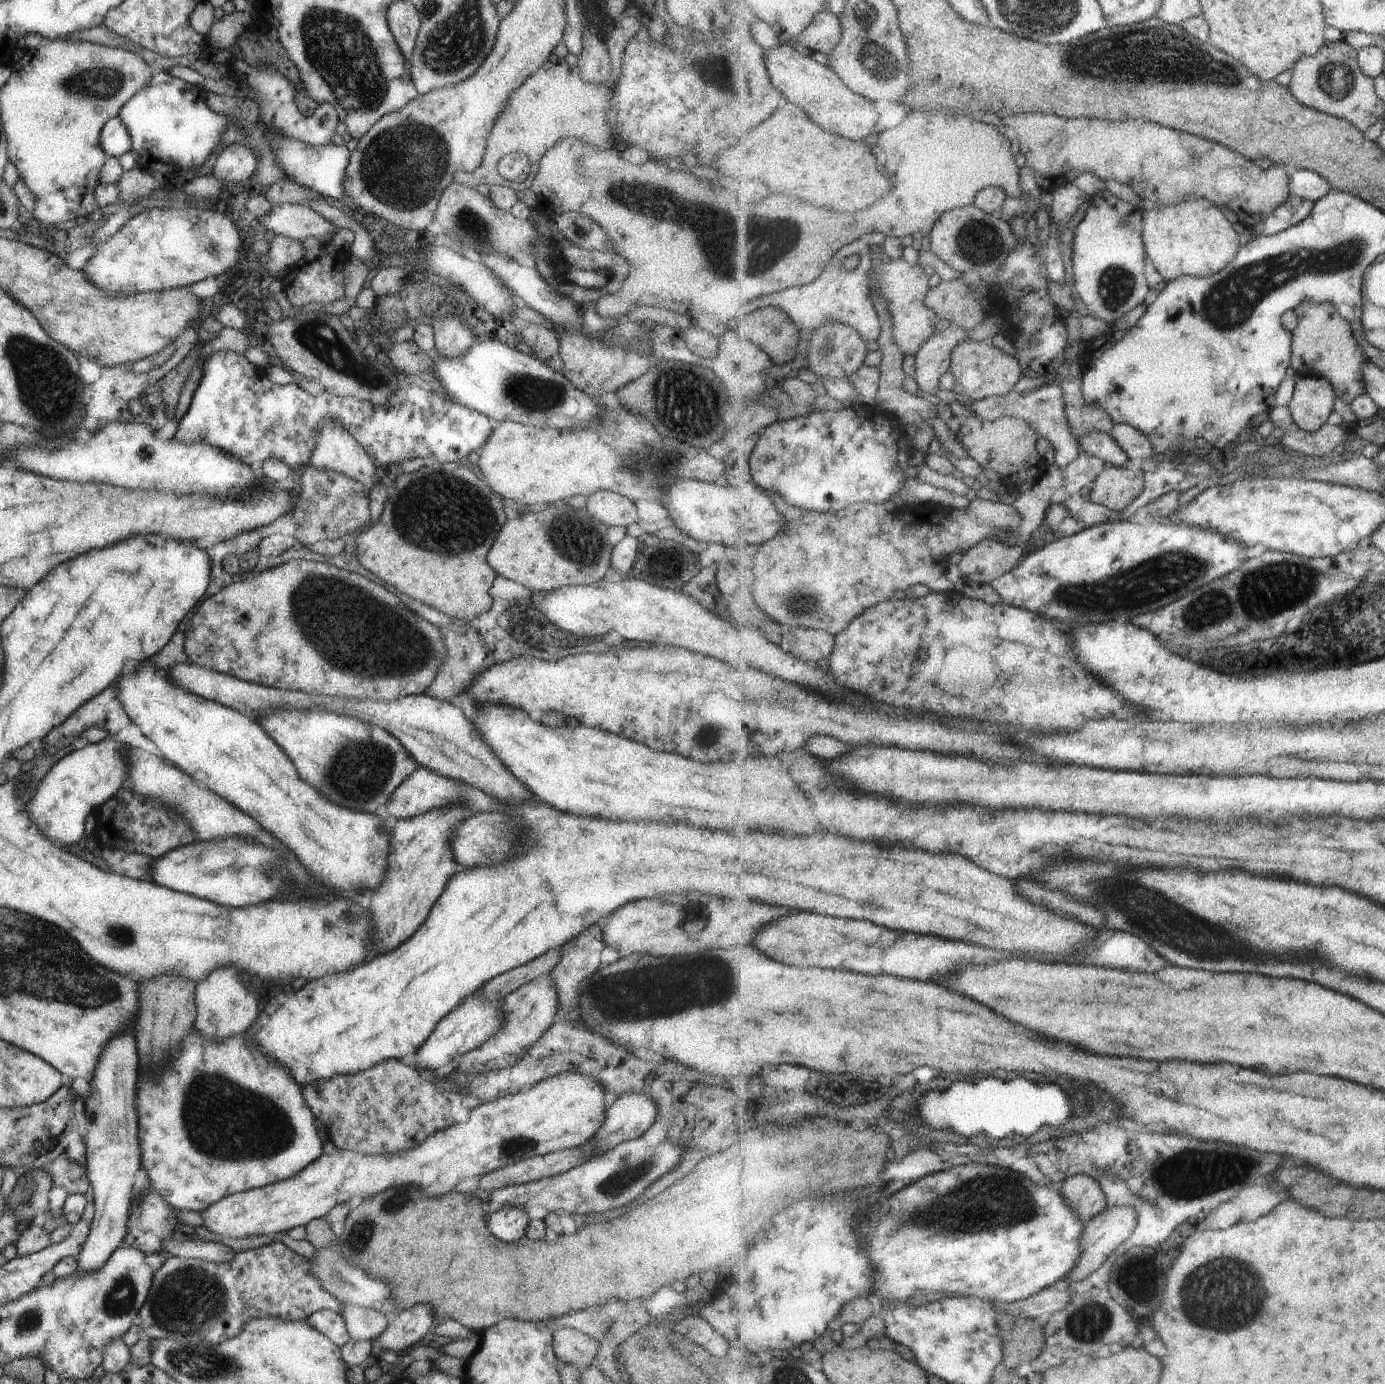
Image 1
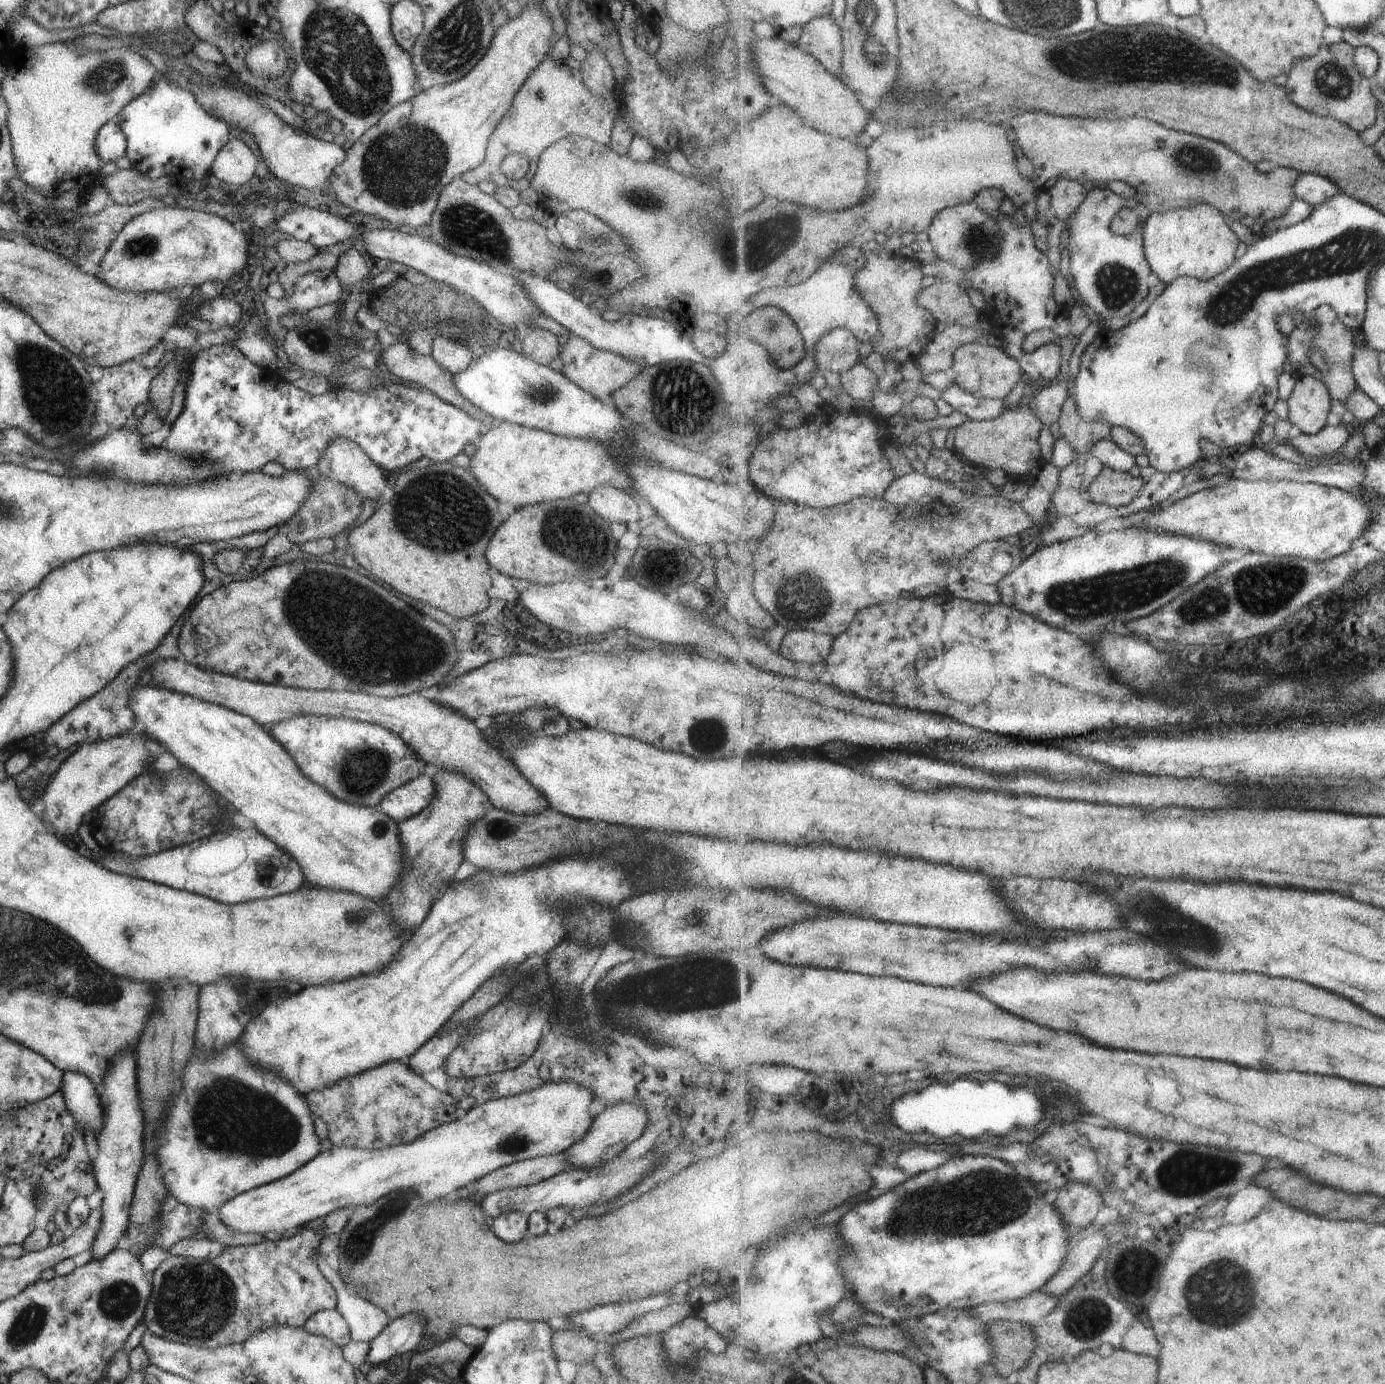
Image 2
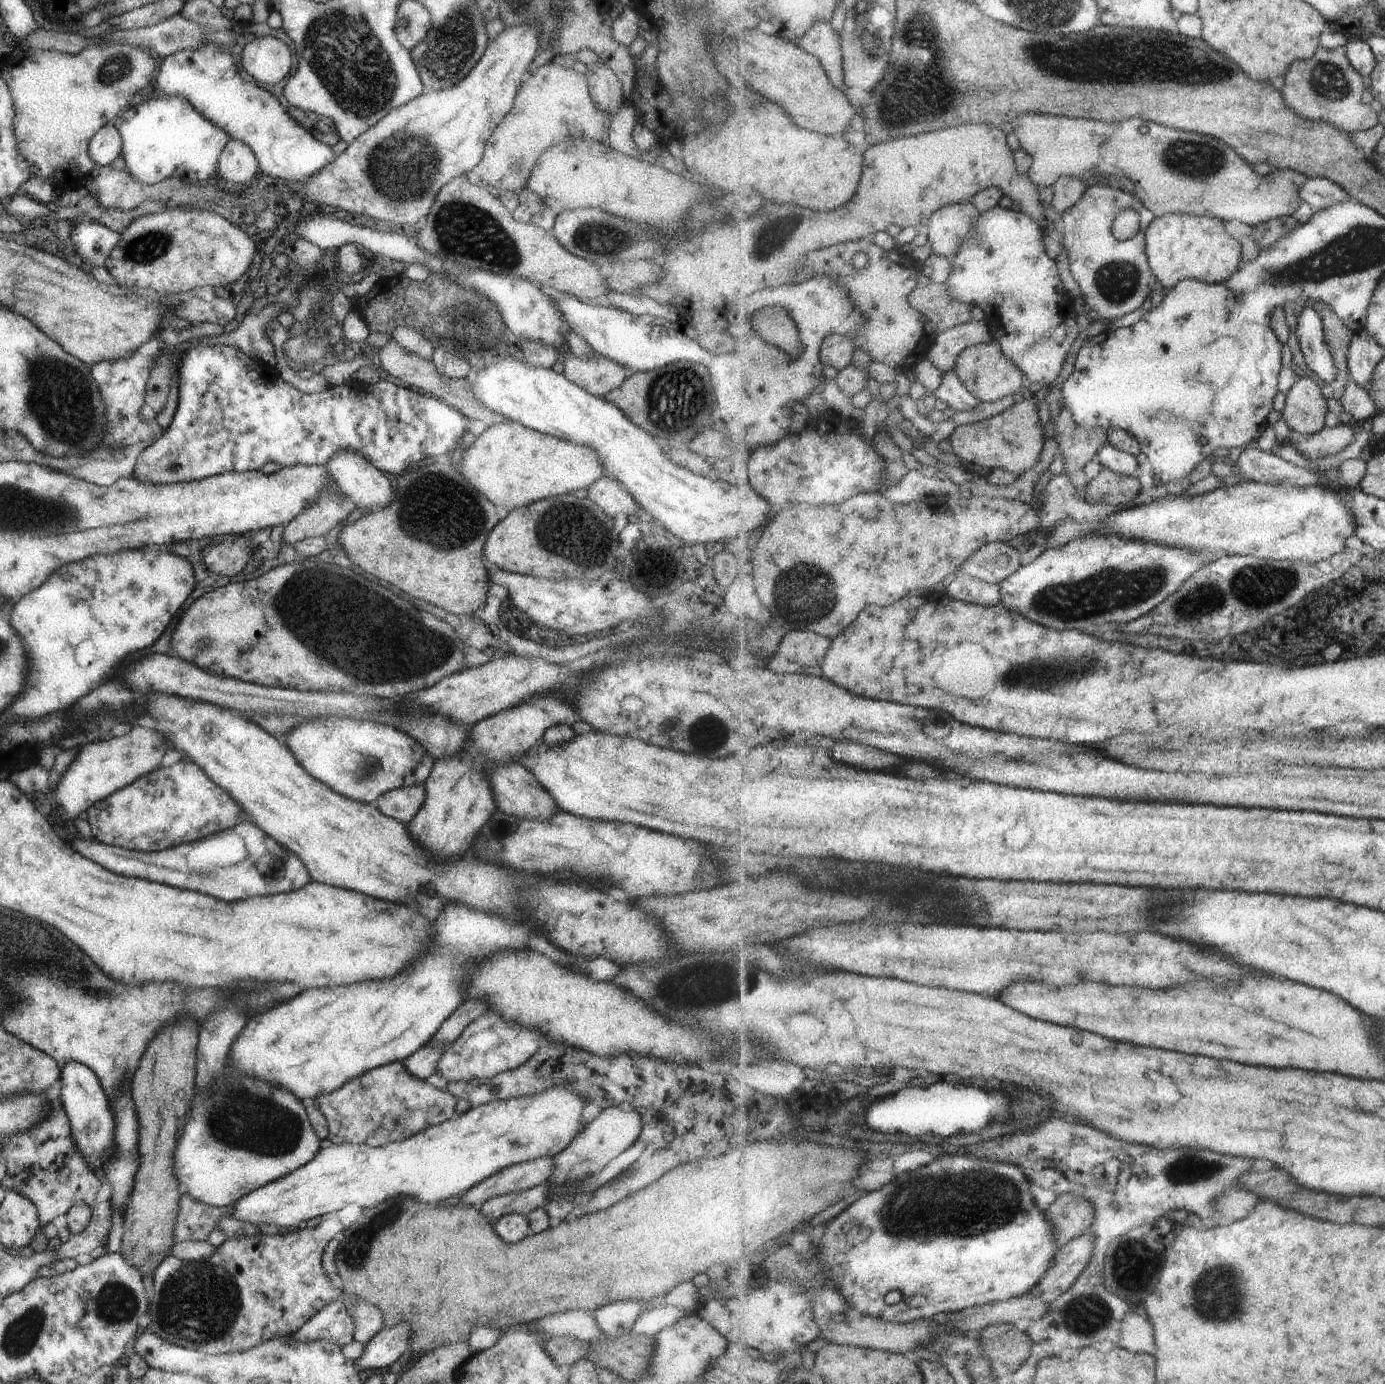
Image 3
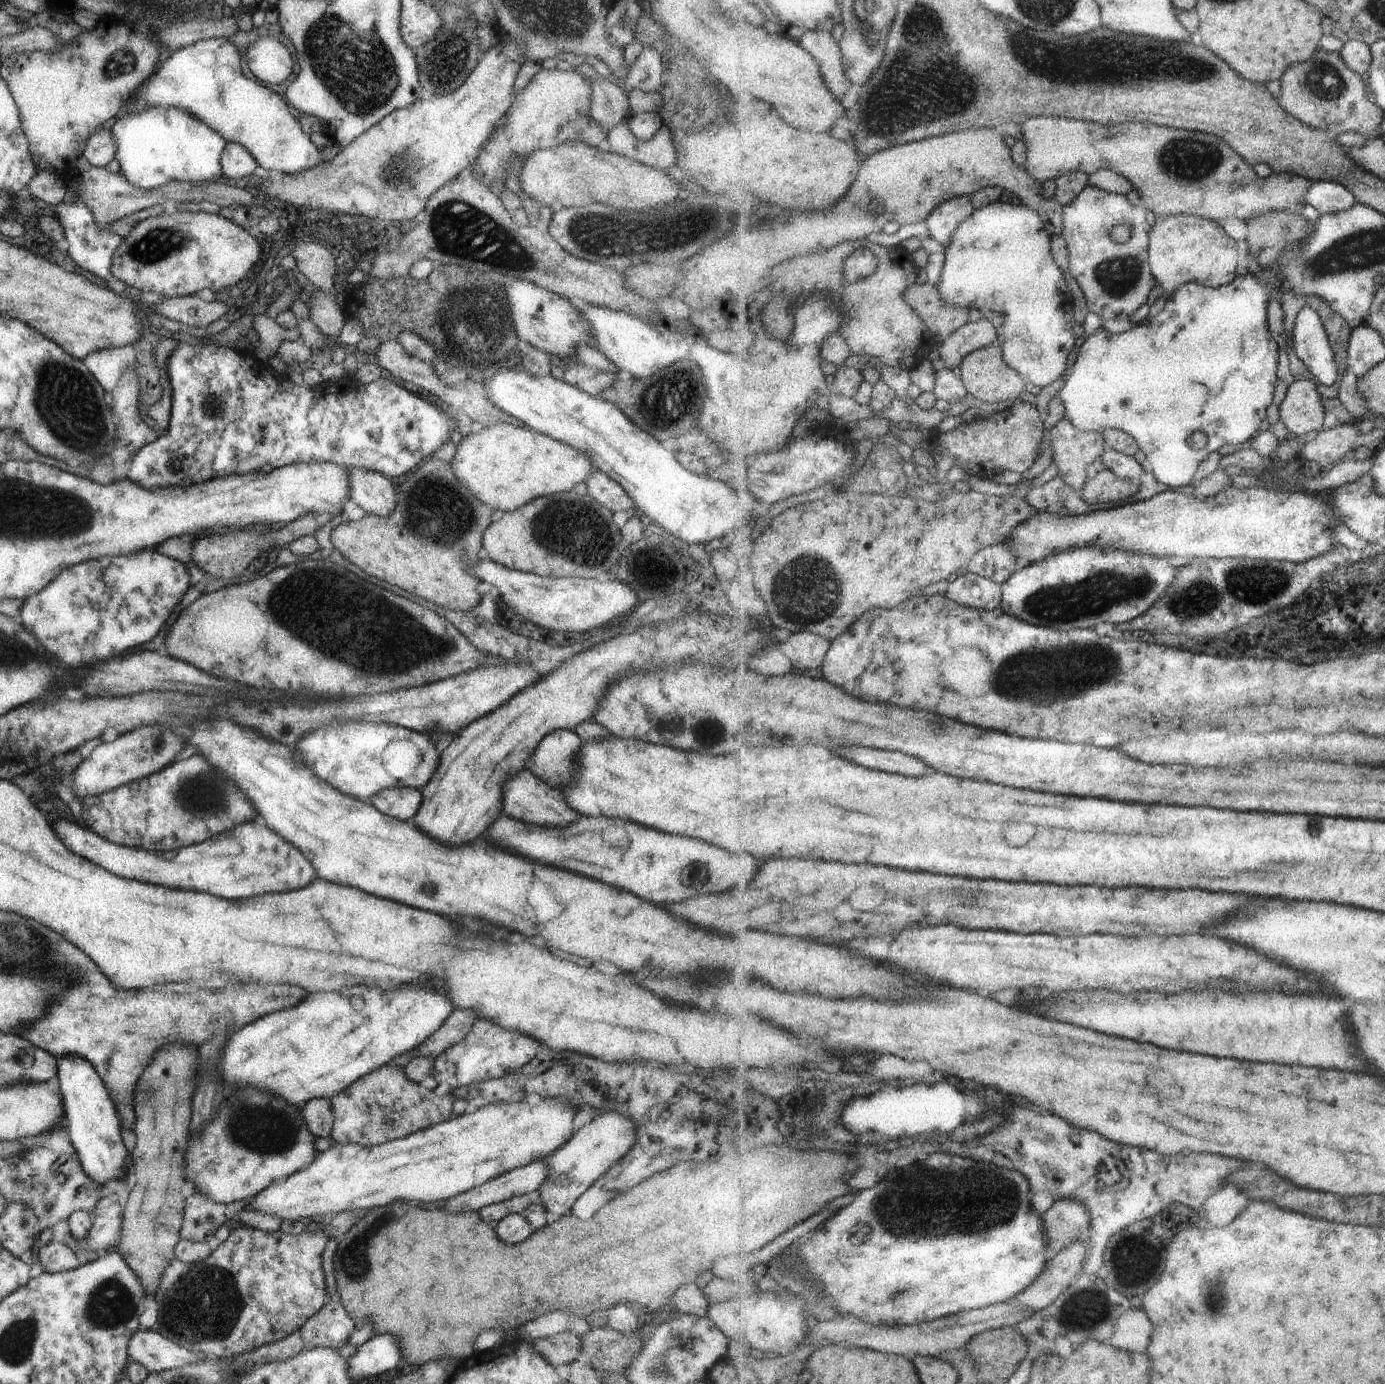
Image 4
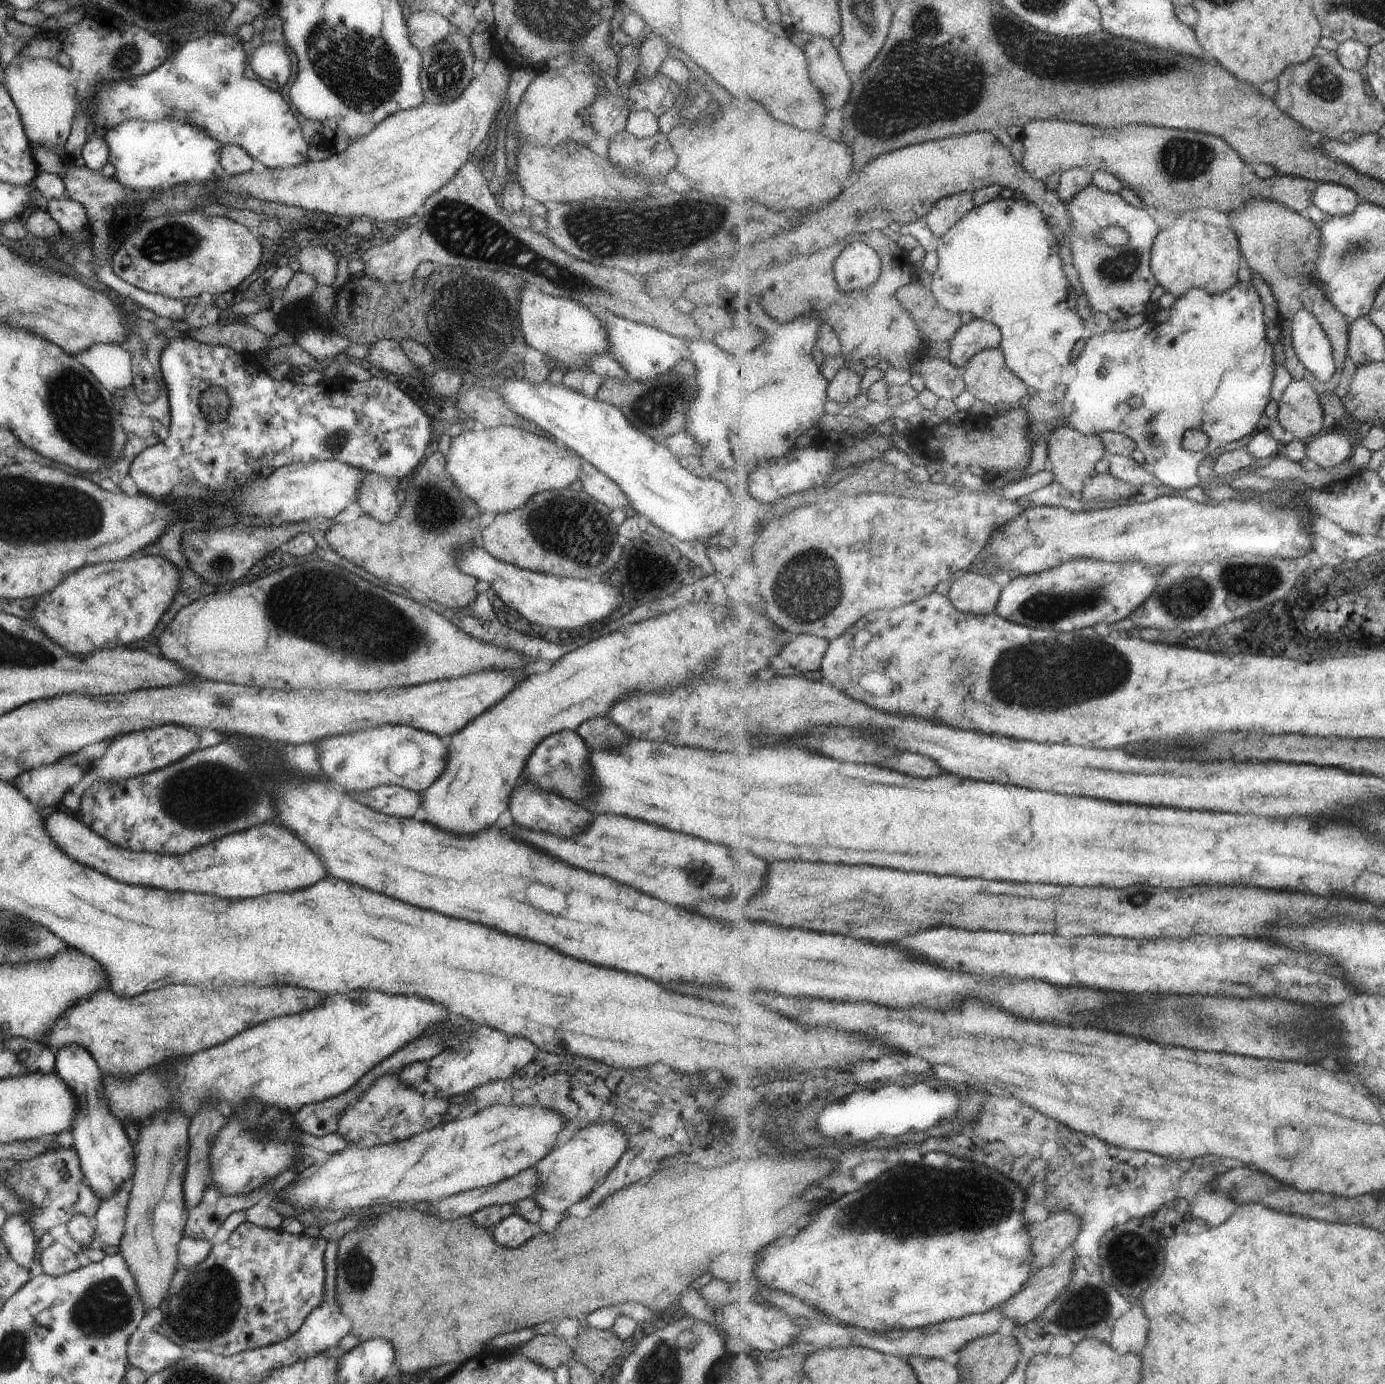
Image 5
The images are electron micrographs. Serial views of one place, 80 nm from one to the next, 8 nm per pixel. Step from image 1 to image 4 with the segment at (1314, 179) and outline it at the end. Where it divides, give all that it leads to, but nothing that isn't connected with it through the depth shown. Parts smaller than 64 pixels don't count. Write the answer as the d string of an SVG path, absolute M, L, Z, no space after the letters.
M1331 180L1314 181L1306 199L1323 214L1343 212L1357 203L1356 196L1346 186Z

